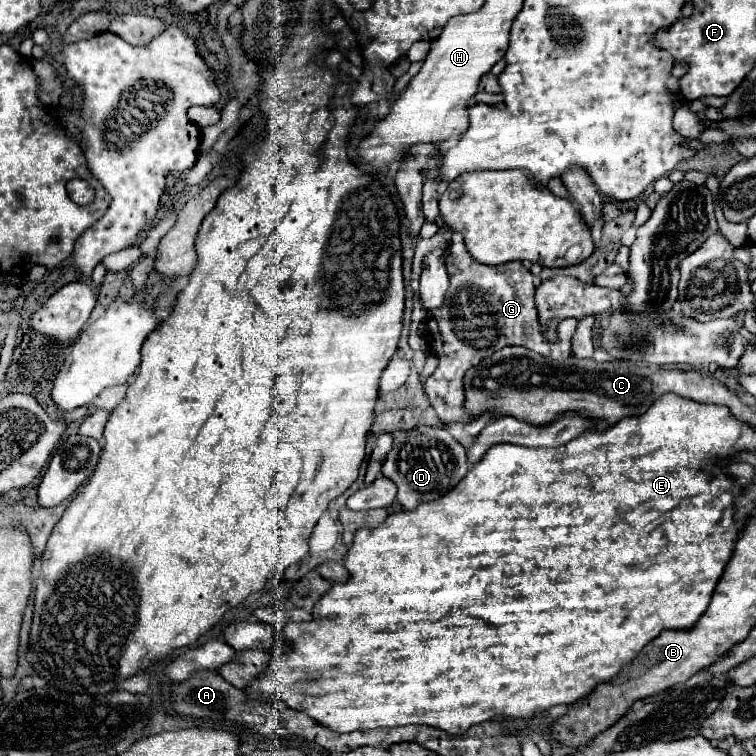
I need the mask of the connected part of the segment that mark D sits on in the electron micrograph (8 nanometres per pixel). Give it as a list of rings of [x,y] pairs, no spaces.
[[[420,426],[394,436],[394,444],[384,460],[382,474],[398,486],[398,502],[402,508],[410,510],[424,500],[436,500],[444,496],[444,492],[454,488],[466,476],[468,468],[470,464],[466,460],[464,446],[456,442],[448,430]]]

